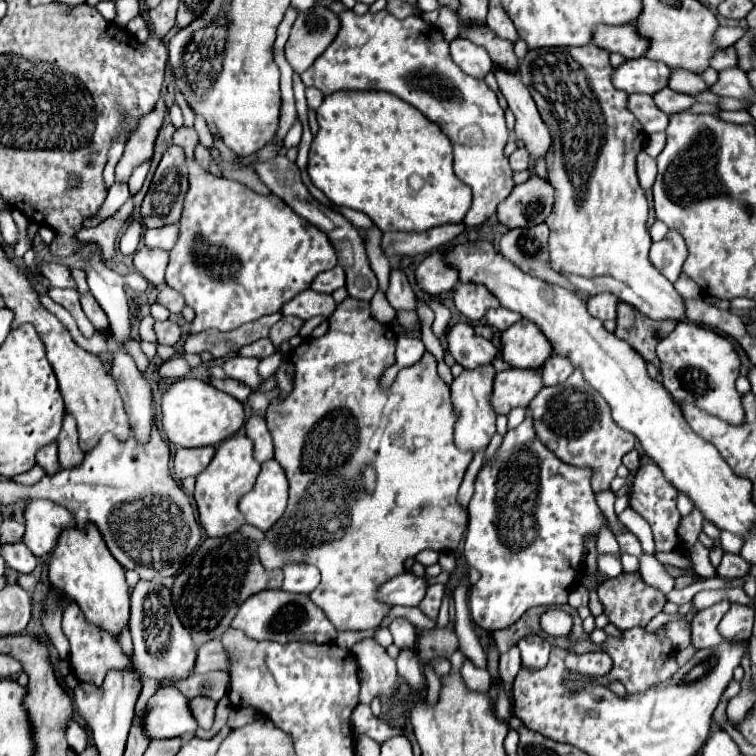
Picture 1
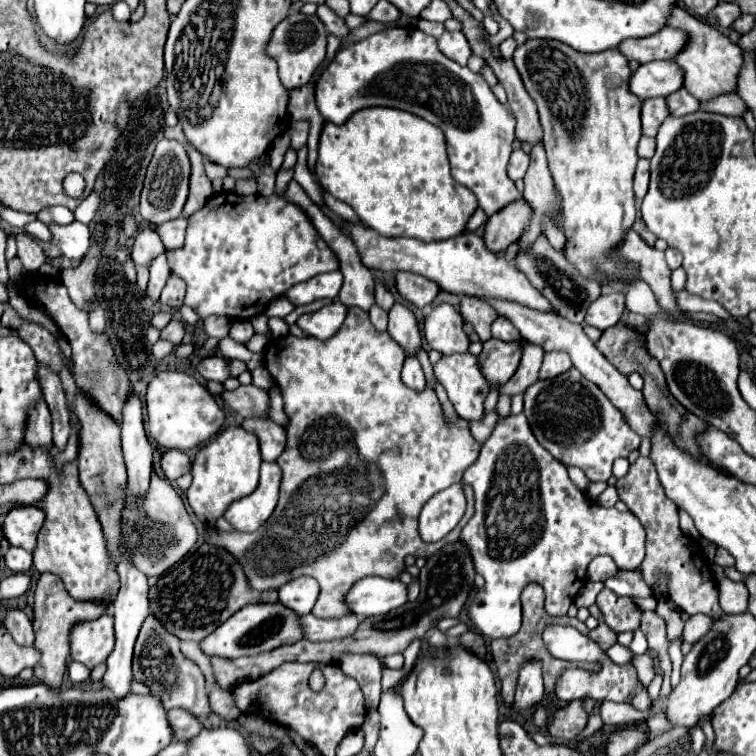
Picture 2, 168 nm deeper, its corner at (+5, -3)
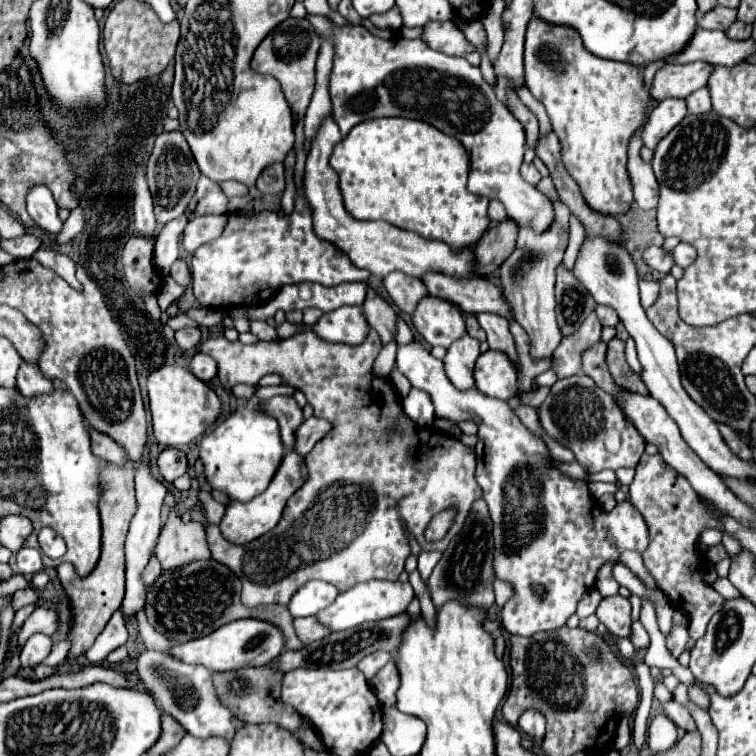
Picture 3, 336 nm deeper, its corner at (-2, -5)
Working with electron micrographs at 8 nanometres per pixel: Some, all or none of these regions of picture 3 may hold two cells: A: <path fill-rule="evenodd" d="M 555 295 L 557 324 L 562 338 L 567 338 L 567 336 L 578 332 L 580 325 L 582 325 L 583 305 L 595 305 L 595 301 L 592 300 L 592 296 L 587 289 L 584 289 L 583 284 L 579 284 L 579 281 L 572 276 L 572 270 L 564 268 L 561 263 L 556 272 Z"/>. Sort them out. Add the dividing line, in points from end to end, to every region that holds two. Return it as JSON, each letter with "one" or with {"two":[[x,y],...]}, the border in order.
{"A":"one"}

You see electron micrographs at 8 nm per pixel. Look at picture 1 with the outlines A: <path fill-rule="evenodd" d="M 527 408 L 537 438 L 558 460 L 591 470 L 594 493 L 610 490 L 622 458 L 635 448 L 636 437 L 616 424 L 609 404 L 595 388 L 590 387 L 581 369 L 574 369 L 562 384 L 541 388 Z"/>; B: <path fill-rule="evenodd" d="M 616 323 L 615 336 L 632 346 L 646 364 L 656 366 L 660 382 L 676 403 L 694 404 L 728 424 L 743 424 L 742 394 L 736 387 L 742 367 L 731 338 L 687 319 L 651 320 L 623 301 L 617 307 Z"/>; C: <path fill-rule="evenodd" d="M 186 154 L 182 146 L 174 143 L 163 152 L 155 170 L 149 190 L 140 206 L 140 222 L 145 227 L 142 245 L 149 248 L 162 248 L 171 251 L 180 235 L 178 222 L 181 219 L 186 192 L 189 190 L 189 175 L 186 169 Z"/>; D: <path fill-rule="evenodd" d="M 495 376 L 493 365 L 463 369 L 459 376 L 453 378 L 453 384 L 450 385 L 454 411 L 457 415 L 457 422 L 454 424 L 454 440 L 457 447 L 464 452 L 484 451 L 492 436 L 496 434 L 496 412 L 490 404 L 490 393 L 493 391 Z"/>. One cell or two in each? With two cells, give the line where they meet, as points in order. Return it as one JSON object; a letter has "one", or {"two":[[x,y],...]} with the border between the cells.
{"A":"one","B":{"two":[[677,321],[672,330],[658,342],[655,348],[659,360],[659,369]]},"C":{"two":[[177,223],[167,223],[159,227],[145,229]]},"D":"one"}

